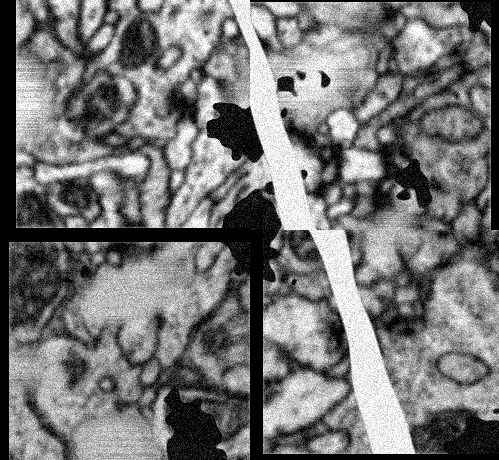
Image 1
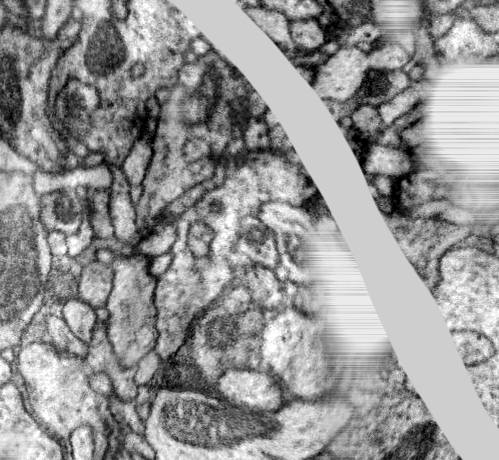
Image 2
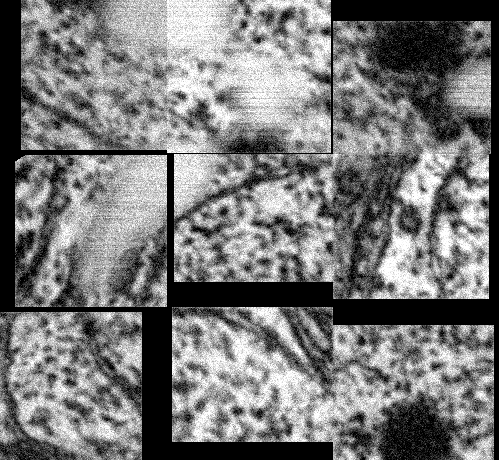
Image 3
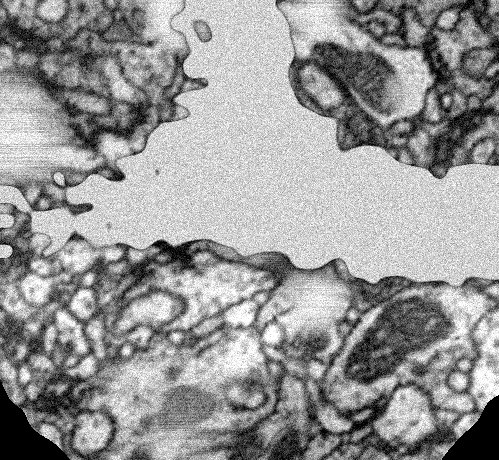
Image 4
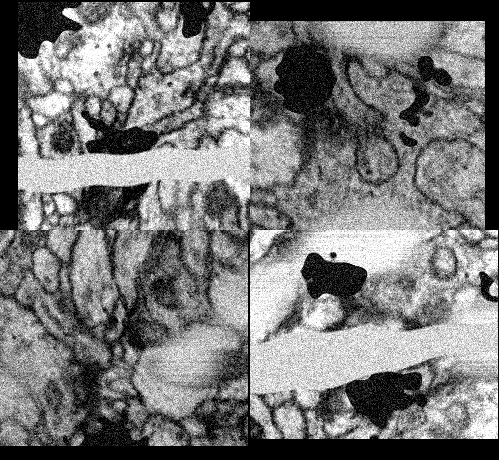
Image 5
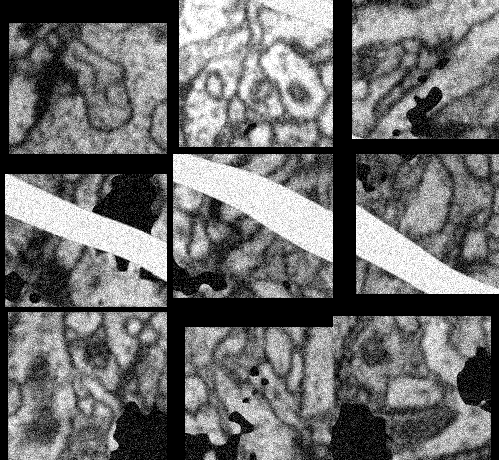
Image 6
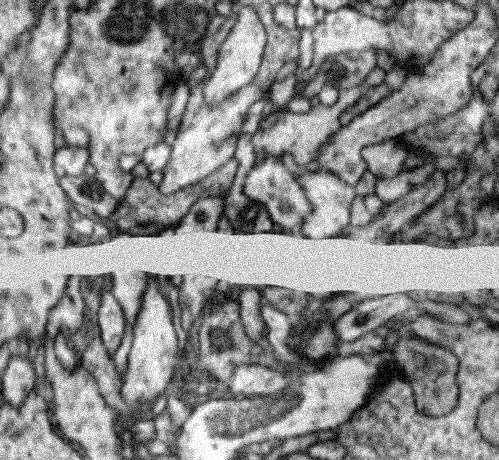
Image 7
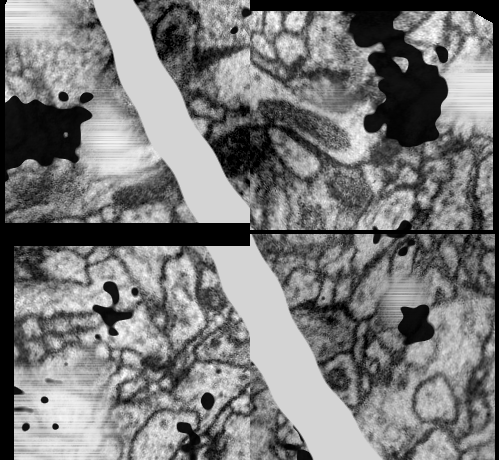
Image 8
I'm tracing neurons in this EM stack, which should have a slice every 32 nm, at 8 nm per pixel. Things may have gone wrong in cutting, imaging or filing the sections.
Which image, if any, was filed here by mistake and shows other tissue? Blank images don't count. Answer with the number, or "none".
3

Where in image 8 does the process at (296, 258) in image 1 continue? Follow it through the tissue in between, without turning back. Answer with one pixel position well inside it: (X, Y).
(185, 316)

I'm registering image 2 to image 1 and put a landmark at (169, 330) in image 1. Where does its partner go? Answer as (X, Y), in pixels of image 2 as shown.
(172, 319)

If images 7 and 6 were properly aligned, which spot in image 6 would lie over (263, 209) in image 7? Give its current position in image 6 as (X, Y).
(275, 90)

